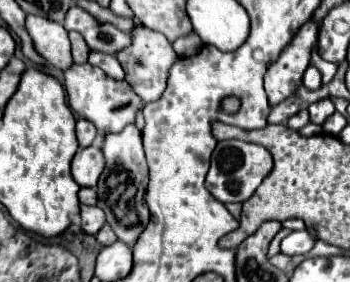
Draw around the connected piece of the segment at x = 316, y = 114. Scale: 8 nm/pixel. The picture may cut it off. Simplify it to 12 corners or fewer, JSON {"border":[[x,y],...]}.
{"border":[[330,99],[310,105],[312,123],[322,125],[332,113],[334,103]]}

